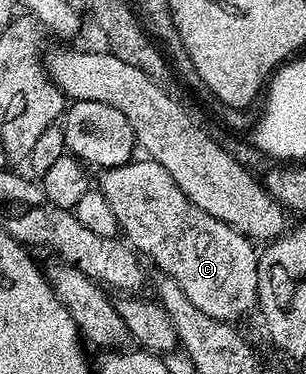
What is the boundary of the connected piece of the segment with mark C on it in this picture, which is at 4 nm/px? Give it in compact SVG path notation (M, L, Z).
M150 158L139 159L132 159L131 163L122 164L116 168L104 168L98 173L98 191L105 194L105 202L109 202L109 206L113 209L113 214L117 214L120 233L125 237L127 243L135 249L136 253L142 254L144 257L147 255L160 268L158 271L162 275L172 276L177 282L177 286L181 286L181 290L185 290L185 298L189 298L189 302L193 302L193 306L197 306L197 310L205 310L205 314L209 314L209 318L217 318L228 322L238 321L238 316L245 315L250 308L252 311L257 304L257 262L259 257L256 245L248 240L246 236L242 236L236 228L229 227L225 222L205 214L205 210L193 206L189 202L189 198L185 198L185 194L181 194L181 186L177 186L177 182L173 182L173 178L169 178L169 170L165 170L165 166L161 166L157 161Z

